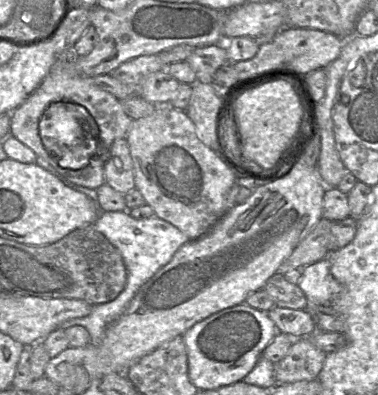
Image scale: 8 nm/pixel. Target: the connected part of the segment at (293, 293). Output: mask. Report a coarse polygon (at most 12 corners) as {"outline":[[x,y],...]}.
{"outline":[[280,272],[263,289],[277,307],[303,310],[307,298]]}

